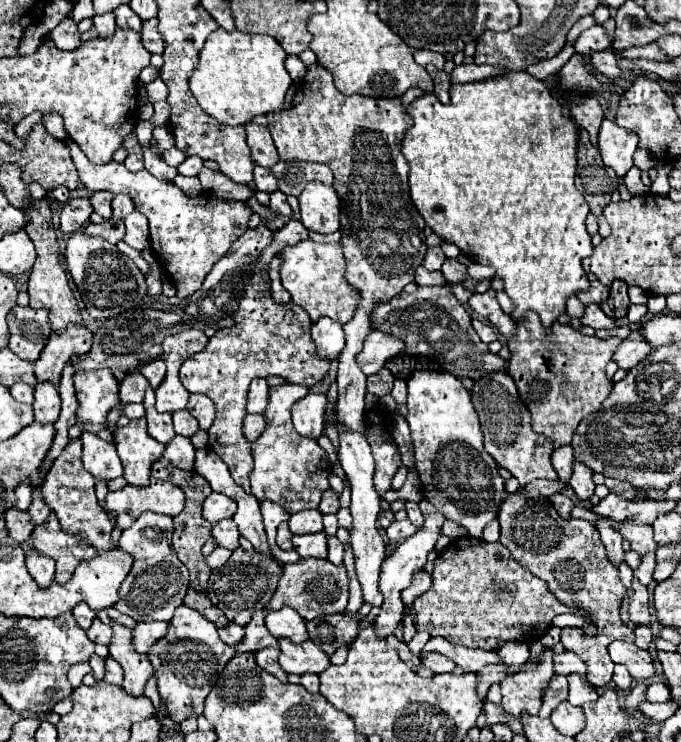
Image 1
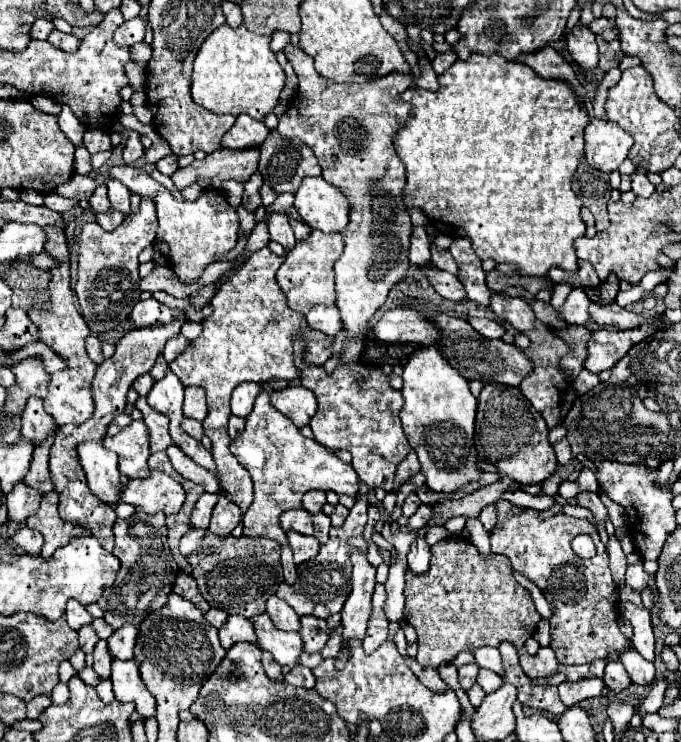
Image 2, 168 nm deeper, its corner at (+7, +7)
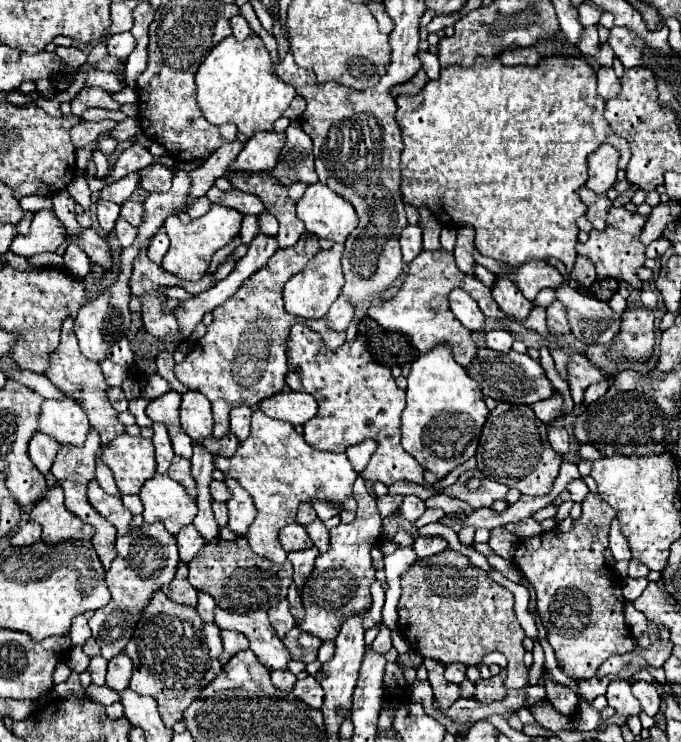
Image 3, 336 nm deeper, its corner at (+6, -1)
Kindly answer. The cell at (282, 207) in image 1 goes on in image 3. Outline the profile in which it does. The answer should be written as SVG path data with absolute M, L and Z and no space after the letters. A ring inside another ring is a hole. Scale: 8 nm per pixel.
M213 186L213 188L207 192L206 196L213 204L221 204L236 209L241 212L241 214L245 214L245 216L247 216L247 214L259 216L263 212L266 212L263 202L261 202L257 196L245 194L245 192L239 190L223 192L223 190L219 190L219 188Z

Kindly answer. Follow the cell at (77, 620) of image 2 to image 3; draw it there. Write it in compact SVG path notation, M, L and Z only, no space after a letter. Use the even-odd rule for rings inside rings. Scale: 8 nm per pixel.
M79 614L79 616L73 618L71 630L69 630L69 638L71 638L73 646L83 646L91 638L91 628L89 628L85 616Z

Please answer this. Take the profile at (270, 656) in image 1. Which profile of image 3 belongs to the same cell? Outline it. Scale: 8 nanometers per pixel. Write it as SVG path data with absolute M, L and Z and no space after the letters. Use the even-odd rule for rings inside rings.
M273 670L271 672L271 680L273 684L279 688L279 690L285 690L285 692L291 692L295 682L297 682L297 676L291 674L289 670Z

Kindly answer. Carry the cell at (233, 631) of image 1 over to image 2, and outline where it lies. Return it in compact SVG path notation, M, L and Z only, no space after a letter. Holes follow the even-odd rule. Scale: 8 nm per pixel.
M210 608L210 610L206 612L206 620L208 620L212 626L216 626L216 628L222 628L224 622L226 622L226 618L228 618L228 614L226 614L226 612L220 612L220 608Z

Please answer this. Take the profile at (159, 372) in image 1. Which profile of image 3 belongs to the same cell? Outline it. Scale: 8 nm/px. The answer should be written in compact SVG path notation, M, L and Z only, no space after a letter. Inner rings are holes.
M161 352L161 354L157 356L157 360L155 360L155 366L157 366L157 374L163 376L163 378L173 386L173 390L177 390L179 394L187 392L187 388L185 388L185 386L175 378L175 374L173 374L173 366L175 366L175 362L173 362L173 354L169 354L169 352Z

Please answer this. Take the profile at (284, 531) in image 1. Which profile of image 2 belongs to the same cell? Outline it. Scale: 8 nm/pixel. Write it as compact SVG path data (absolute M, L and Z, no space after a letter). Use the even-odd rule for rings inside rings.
M288 542L280 546L280 562L282 562L282 568L284 568L284 580L290 580L290 582L296 582L296 564L292 560L292 548L288 548Z

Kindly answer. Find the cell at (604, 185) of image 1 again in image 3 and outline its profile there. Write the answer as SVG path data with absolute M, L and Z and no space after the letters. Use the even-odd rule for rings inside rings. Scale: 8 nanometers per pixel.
M581 192L583 202L587 204L587 220L593 224L595 230L605 230L605 220L607 220L607 212L611 208L611 200L607 198L607 194L595 194L595 192Z

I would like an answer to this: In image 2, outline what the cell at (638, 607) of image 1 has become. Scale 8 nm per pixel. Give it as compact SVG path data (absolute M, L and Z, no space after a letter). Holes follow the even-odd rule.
M636 562L636 564L628 566L628 570L626 570L626 586L636 590L638 594L642 594L646 584L648 584L648 574L644 572L642 562Z

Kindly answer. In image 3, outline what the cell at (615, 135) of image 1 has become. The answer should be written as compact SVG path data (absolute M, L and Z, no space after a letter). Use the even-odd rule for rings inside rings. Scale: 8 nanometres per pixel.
M601 144L593 154L589 154L587 158L587 170L589 170L589 178L587 178L587 188L603 194L607 192L613 184L615 184L615 176L617 176L617 160L619 154L611 144Z

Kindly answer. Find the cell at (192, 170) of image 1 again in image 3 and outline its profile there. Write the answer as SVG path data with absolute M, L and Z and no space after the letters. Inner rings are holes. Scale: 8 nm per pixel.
M153 164L147 166L143 170L139 170L139 186L153 194L153 192L169 192L171 188L171 180L173 180L173 172L169 168L163 168L161 164Z

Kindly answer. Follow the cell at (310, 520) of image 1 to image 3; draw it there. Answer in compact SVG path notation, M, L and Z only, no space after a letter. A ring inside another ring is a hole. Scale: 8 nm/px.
M289 524L279 532L279 542L283 546L285 552L297 552L297 550L307 550L313 546L313 542L309 540L305 526L301 524Z

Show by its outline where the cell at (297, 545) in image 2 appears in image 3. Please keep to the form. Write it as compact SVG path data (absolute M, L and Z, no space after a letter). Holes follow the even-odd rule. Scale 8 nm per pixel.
M315 546L307 548L305 552L291 552L287 556L287 560L293 564L293 580L295 580L297 586L305 584L305 580L309 578L311 570L313 570L317 556L319 556L319 550Z

